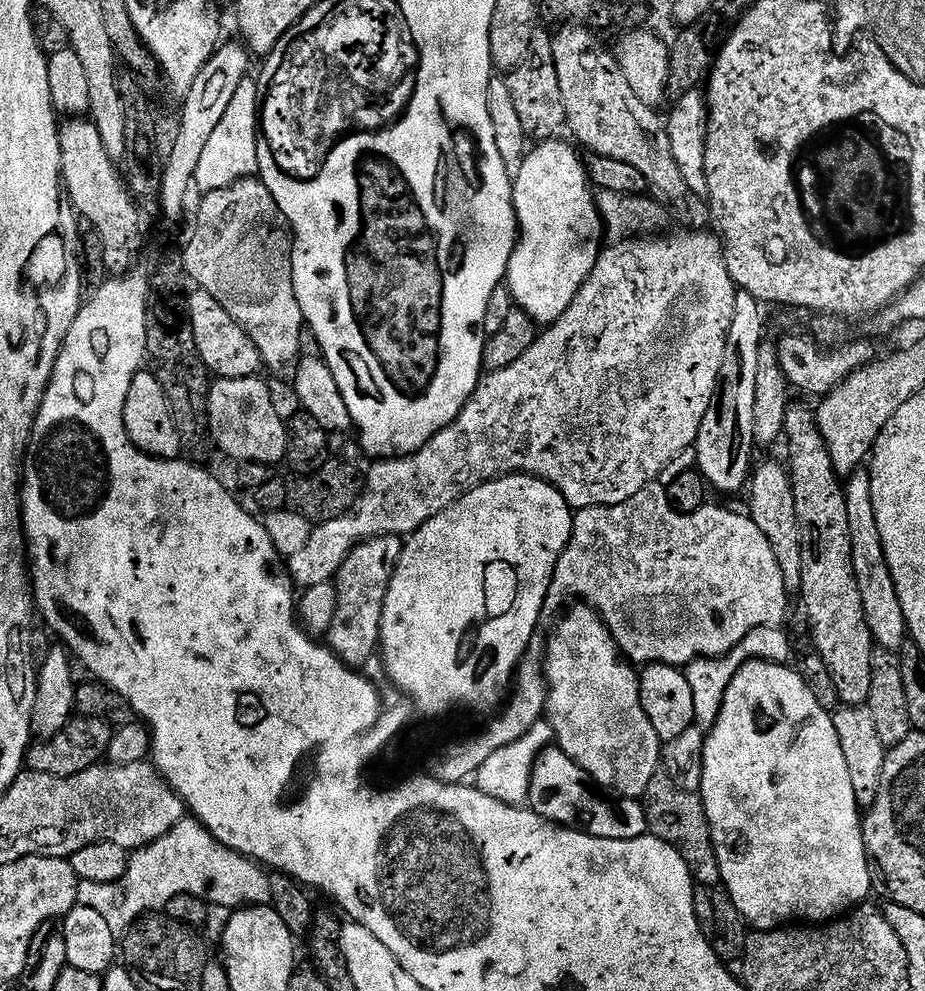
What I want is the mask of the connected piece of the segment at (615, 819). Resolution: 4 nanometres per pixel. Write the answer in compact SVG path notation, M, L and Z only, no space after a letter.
M559 746L545 748L537 758L536 765L532 768L532 785L528 798L532 811L539 816L545 816L546 819L553 820L555 824L563 824L566 828L579 828L580 831L598 838L633 840L648 832L648 819L639 799L613 799Z

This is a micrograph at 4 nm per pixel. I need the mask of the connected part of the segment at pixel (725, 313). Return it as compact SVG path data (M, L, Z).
M687 230L688 232L680 232L677 236L668 236L665 240L628 240L629 238L621 239L616 242L613 248L605 247L601 251L598 262L594 266L594 270L590 274L590 278L586 278L586 282L582 286L582 290L578 290L578 294L574 298L574 302L570 302L570 306L566 310L566 314L562 314L562 318L558 318L555 324L545 327L543 331L539 333L534 342L534 346L530 346L530 350L526 350L526 354L522 354L522 358L518 358L518 362L514 362L510 366L506 366L502 370L497 372L488 372L480 381L480 385L474 390L474 394L466 402L466 406L458 414L458 418L454 422L450 422L444 427L438 434L434 434L434 438L430 438L430 442L426 442L426 446L422 446L417 452L412 453L410 456L389 456L387 458L380 458L375 461L376 464L368 472L368 480L366 476L366 488L368 484L368 492L372 496L361 495L358 503L354 509L354 515L345 514L343 516L337 516L333 519L326 520L317 523L312 529L309 541L306 542L306 546L302 548L302 552L294 554L293 556L287 557L286 567L287 575L291 576L293 585L297 589L303 590L310 586L318 586L322 582L327 584L333 583L336 579L336 575L340 573L340 568L346 562L346 558L351 554L352 549L363 544L366 540L372 540L375 536L398 536L401 538L407 538L412 533L418 531L426 521L430 518L434 518L440 512L444 512L449 506L455 504L456 501L460 500L468 492L472 491L473 488L477 488L480 484L484 484L487 480L495 480L498 476L510 476L513 474L527 474L530 476L536 476L540 480L544 480L548 484L553 484L558 491L564 495L566 502L573 508L573 510L579 510L582 508L593 508L594 506L610 506L611 504L617 504L618 502L626 502L626 498L634 498L634 494L638 494L648 484L657 483L661 479L660 472L664 472L668 468L668 464L672 464L684 451L691 449L695 445L698 434L700 433L700 427L702 422L706 418L706 414L712 409L713 403L718 395L718 389L720 387L720 371L724 365L724 355L728 353L728 331L730 330L730 324L734 318L734 310L736 309L736 293L738 291L736 283L730 278L730 270L726 266L726 258L724 257L724 242L719 235L711 236L708 230Z

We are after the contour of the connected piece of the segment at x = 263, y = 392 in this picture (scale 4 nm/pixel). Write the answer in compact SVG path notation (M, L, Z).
M259 375L246 378L217 379L208 389L208 417L212 427L212 439L215 447L221 448L232 462L262 462L279 465L287 454L287 430L285 420L278 416L270 400L267 383Z

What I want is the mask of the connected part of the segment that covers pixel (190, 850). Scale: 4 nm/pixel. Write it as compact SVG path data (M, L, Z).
M193 816L184 817L174 830L168 831L162 838L133 851L122 878L110 883L81 881L76 898L79 907L97 911L105 919L105 923L109 924L110 932L120 938L141 916L163 911L168 906L170 898L178 894L192 894L210 906L222 906L228 908L227 910L266 906L272 901L269 873L255 861L249 860L247 856L222 846Z

